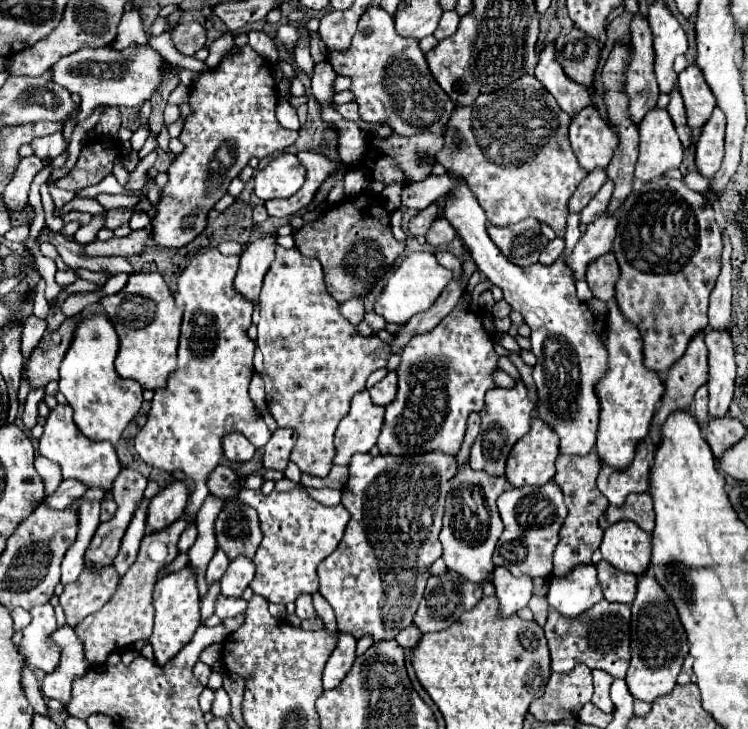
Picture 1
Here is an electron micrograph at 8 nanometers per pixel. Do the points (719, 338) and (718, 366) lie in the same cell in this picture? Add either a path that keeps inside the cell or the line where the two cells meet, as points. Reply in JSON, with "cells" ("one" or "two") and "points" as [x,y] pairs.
{"cells":"one","points":[[721,352]]}

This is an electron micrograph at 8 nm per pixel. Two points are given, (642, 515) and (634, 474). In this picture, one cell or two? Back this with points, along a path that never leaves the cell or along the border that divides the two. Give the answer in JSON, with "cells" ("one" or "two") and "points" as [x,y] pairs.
{"cells":"two","points":[[610,504],[621,506],[623,505],[623,503],[625,503],[625,499],[631,493],[646,493],[649,491]]}

